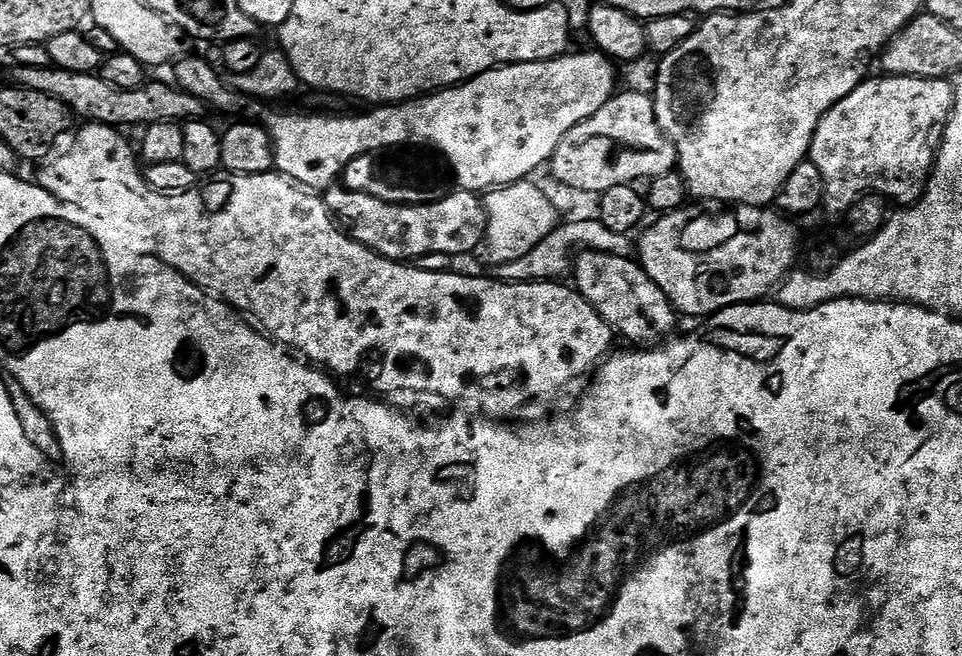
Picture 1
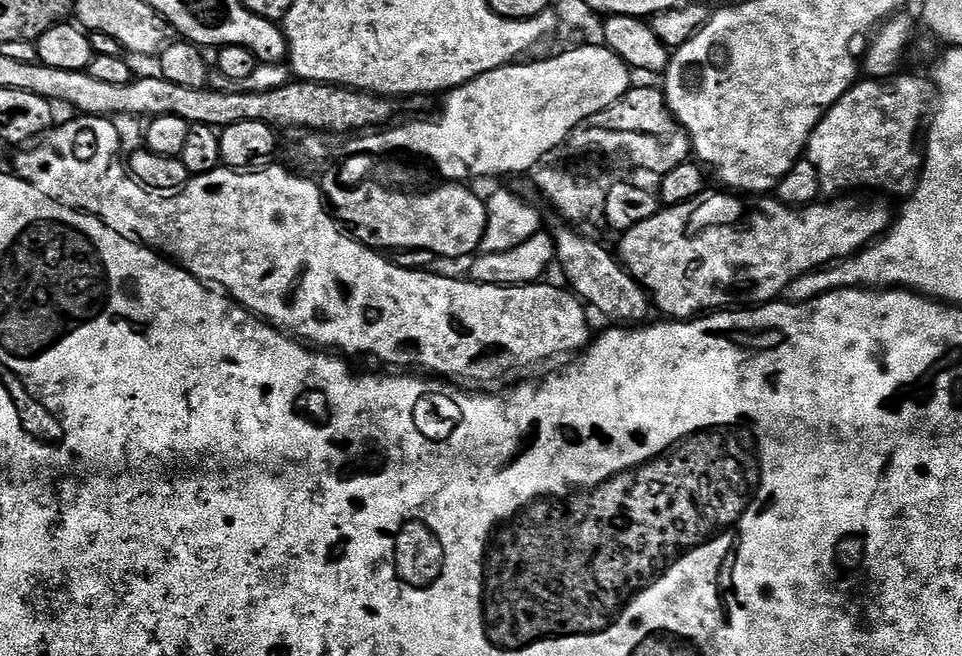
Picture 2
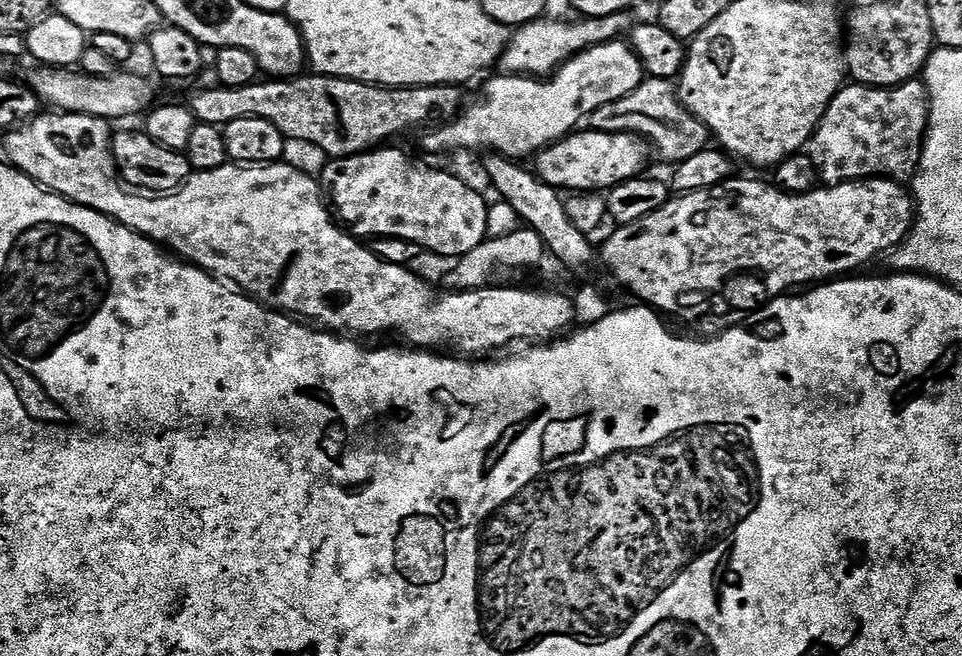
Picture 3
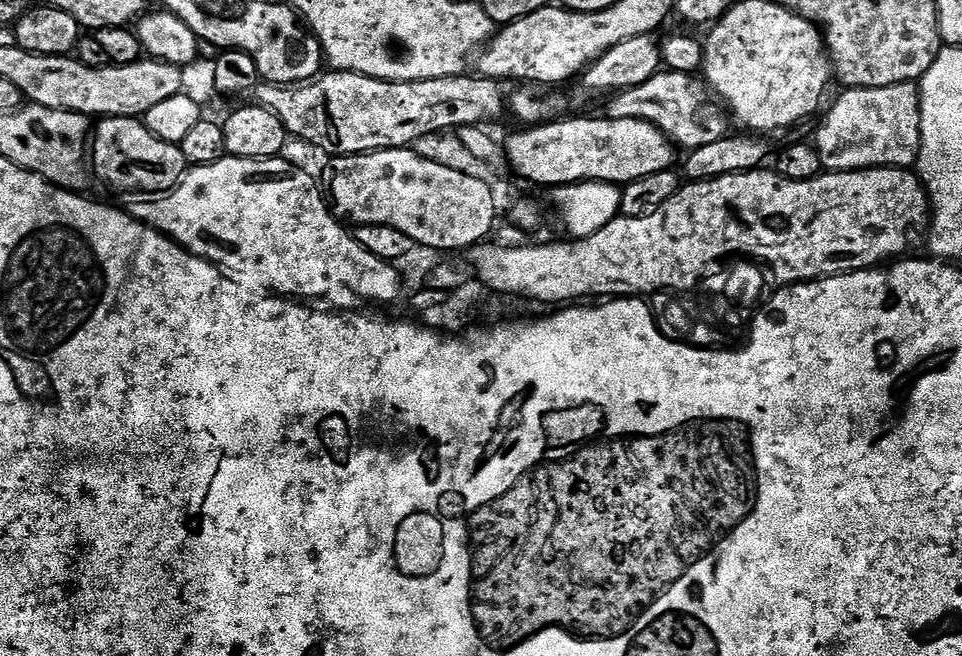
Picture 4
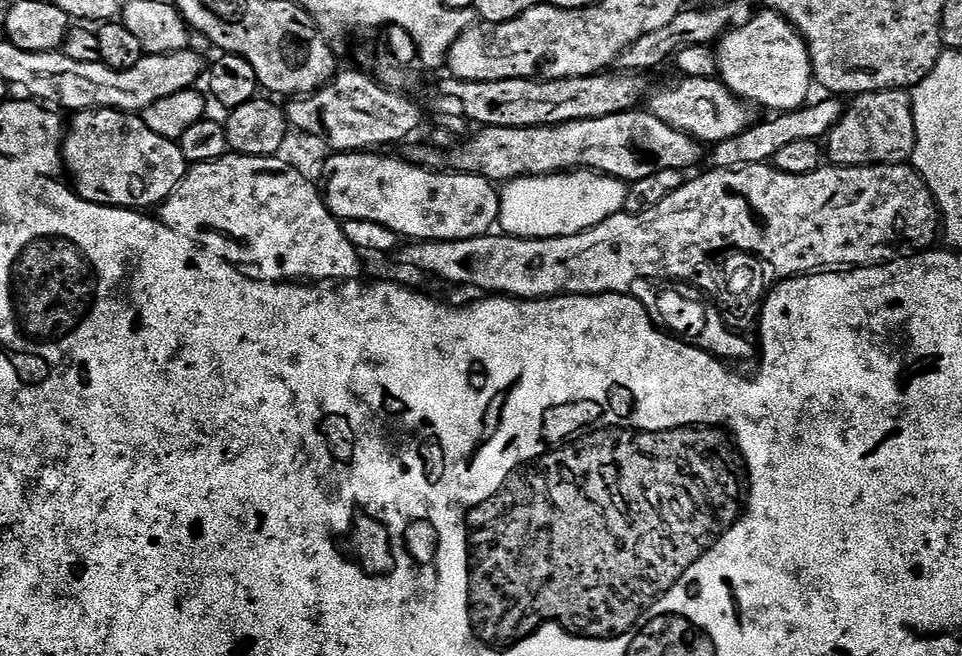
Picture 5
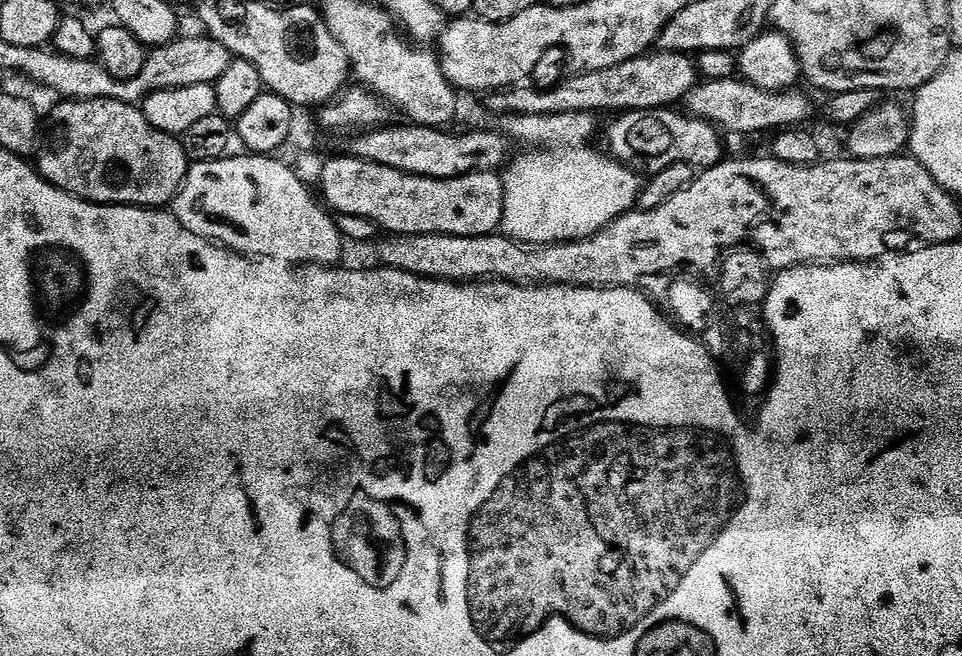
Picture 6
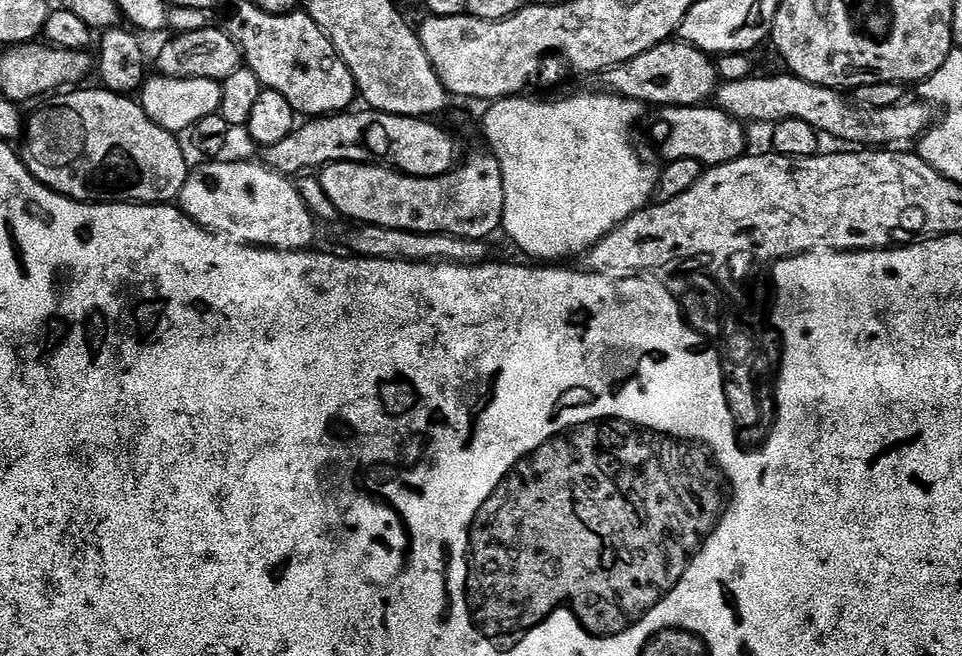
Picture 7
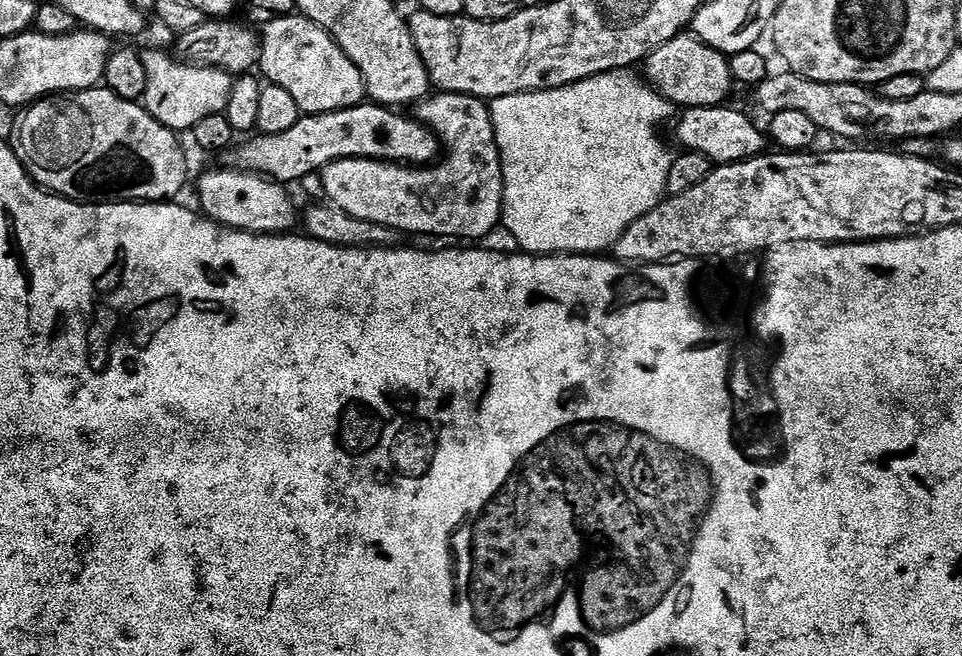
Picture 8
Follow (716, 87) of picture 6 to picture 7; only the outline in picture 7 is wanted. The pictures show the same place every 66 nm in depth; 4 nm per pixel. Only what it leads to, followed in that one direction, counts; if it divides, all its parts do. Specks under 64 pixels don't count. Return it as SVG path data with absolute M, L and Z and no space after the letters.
M753 74L742 78L742 82L721 83L716 89L715 103L726 114L741 122L753 120L756 124L771 126L779 120L802 118L802 122L810 122L810 126L814 126L825 137L845 140L848 146L904 146L907 140L919 141L933 127L934 108L927 102L903 102L888 108L866 108L853 102L843 91L818 86L791 74L783 75Z

